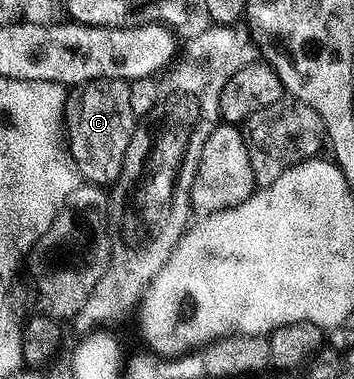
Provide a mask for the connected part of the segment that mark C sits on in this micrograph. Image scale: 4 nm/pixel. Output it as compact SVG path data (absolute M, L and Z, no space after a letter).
M92 80L68 93L65 101L65 135L71 158L82 181L109 186L119 178L131 134L139 117L131 110L131 90L123 80Z

